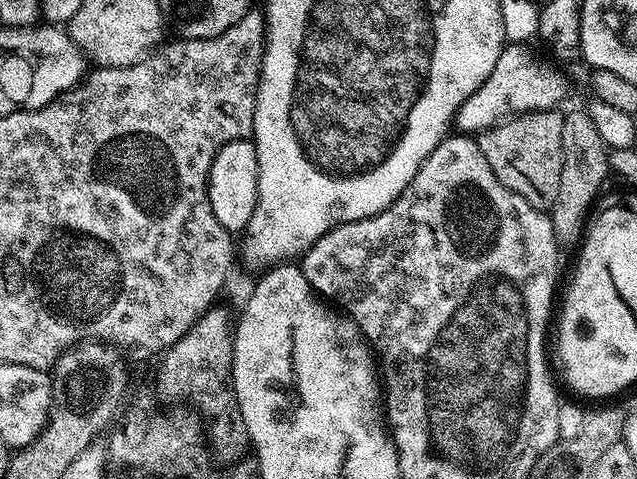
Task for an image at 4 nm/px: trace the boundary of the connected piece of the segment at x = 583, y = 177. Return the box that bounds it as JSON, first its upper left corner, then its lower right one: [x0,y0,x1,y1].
[551,112,610,250]

